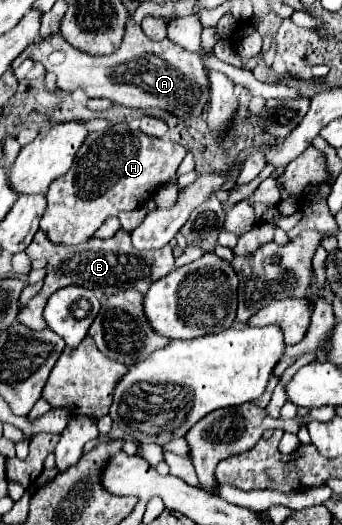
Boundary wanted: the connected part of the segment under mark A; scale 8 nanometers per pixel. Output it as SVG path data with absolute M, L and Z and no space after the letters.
M134 22L126 26L126 36L116 54L106 58L92 58L72 48L60 34L54 34L42 42L30 44L18 58L34 58L44 64L48 72L56 74L60 90L84 88L90 98L108 98L114 104L132 108L166 108L172 114L186 118L188 114L202 114L208 94L208 80L204 74L204 62L198 54L184 50L170 38L152 40Z

